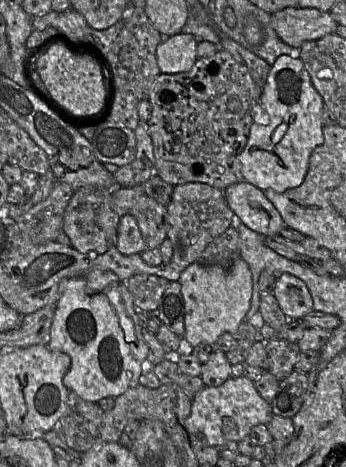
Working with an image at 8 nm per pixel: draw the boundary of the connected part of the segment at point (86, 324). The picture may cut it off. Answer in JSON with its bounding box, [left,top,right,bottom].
[47,270,148,403]

